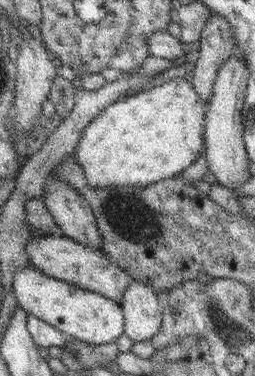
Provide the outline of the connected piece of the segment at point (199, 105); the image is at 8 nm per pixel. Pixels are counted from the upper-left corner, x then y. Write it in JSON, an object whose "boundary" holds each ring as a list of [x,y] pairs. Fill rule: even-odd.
{"boundary":[[[177,77],[148,91],[139,90],[121,97],[91,121],[75,148],[75,158],[84,169],[91,186],[104,191],[113,186],[146,187],[157,181],[172,178],[189,168],[204,148],[204,115],[206,102],[186,77]]]}

